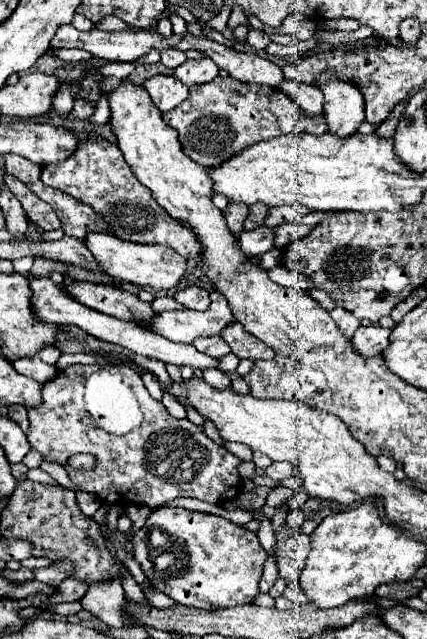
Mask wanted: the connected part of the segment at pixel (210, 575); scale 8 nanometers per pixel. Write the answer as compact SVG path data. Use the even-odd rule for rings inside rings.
M180 507L152 511L146 525L134 535L134 551L144 575L158 591L172 597L174 603L200 609L226 609L252 603L258 595L258 581L268 557L256 533L246 531L220 515ZM164 553L168 553L168 565L156 561Z

